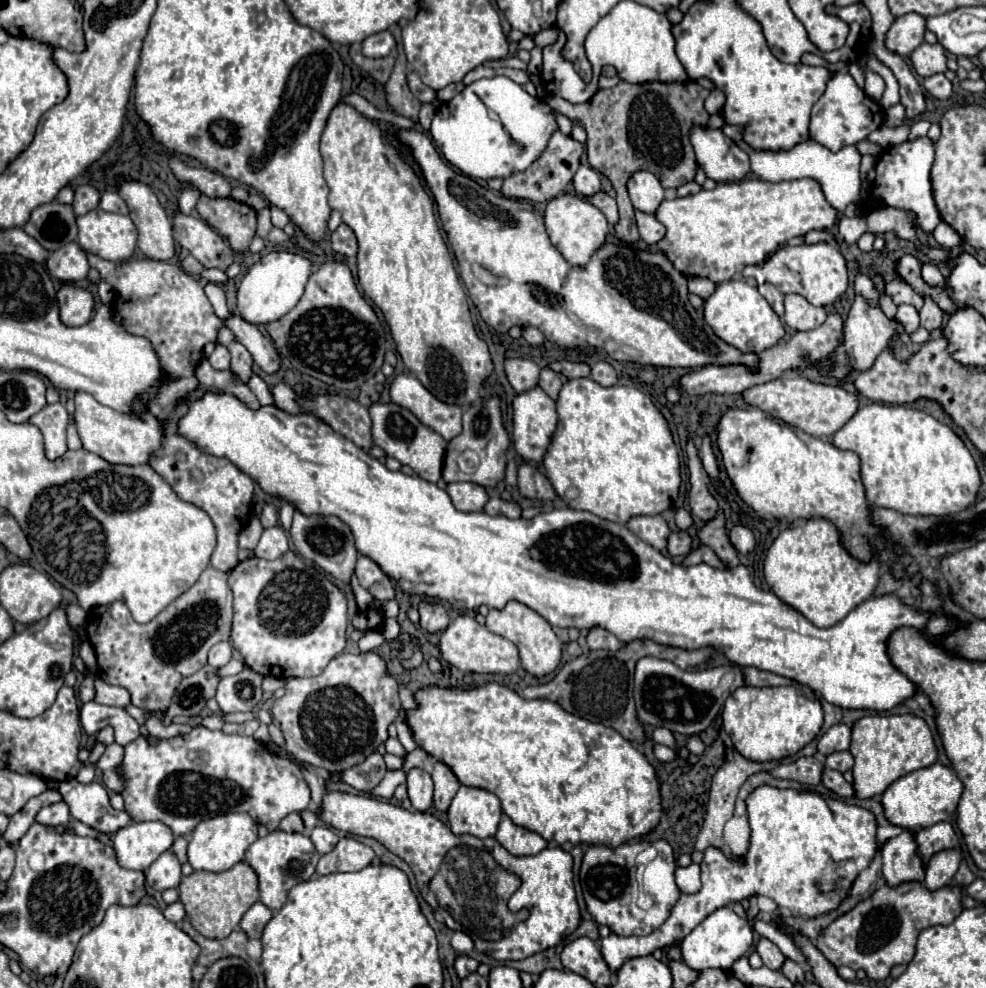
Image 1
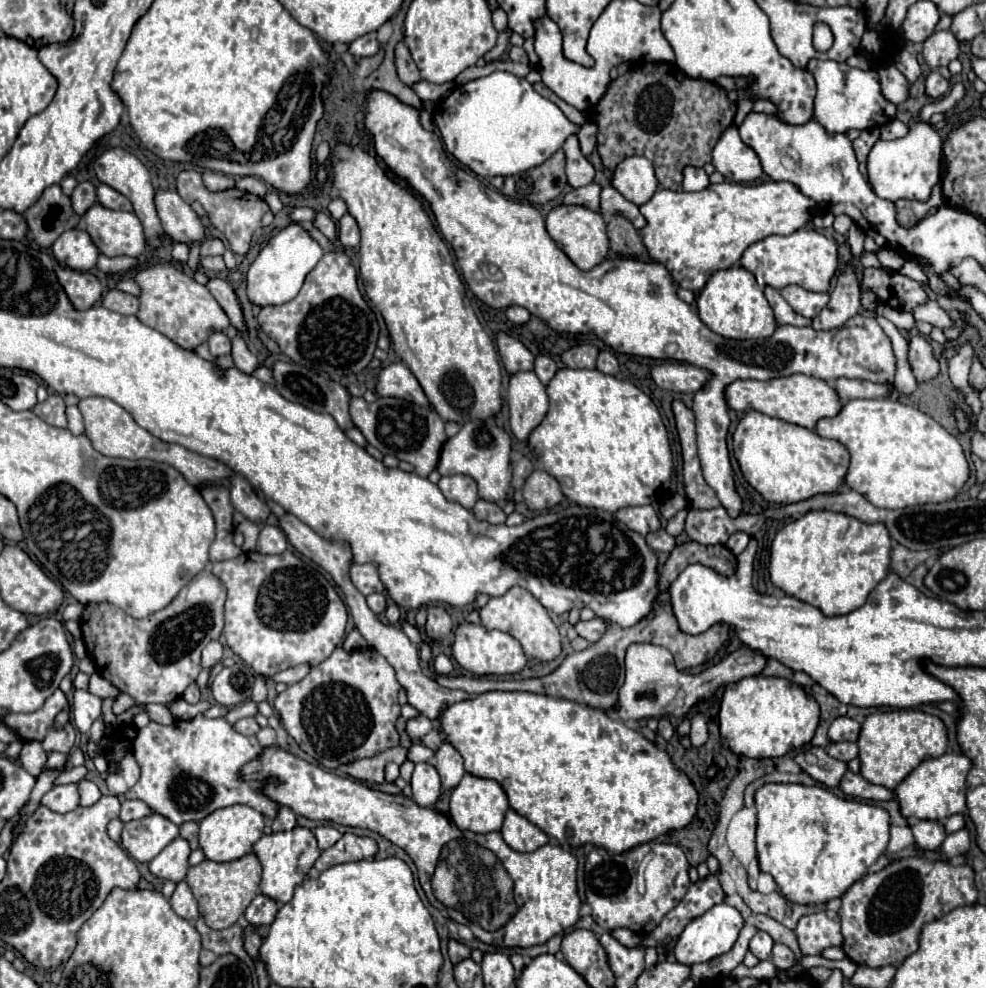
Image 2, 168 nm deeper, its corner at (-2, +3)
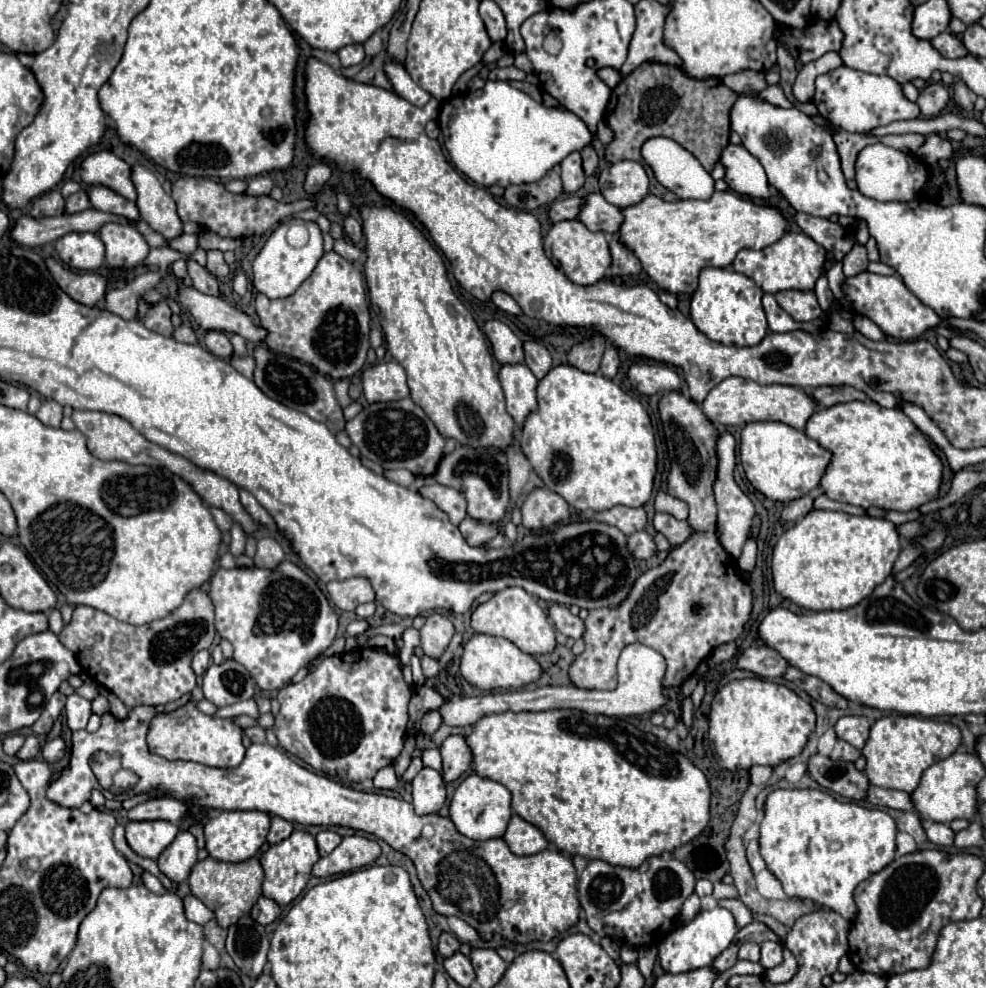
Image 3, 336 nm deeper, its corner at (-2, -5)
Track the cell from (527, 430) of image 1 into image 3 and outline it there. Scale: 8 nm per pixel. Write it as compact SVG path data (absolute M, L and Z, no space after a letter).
M504 365L500 369L500 383L506 395L506 407L518 429L522 429L526 417L538 409L536 387L538 379L526 365Z

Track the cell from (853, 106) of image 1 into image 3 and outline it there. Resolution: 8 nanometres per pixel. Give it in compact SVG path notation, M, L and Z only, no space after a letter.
M846 65L816 77L816 93L812 103L822 117L826 117L834 127L844 129L848 133L870 133L872 129L890 125L898 119L920 117L918 105L902 95L902 87L898 81L886 75L862 73Z

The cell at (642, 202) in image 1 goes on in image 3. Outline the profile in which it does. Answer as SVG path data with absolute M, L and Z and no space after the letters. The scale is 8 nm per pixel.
M618 161L600 173L600 193L620 209L640 203L648 195L648 175L636 161Z

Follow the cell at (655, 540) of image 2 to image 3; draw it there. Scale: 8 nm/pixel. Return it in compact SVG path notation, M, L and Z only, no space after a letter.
M638 531L628 537L628 551L636 559L650 559L656 555L656 543L654 537L648 535L646 531Z

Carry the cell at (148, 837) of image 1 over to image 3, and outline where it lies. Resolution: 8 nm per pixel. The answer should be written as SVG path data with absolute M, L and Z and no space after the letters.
M130 821L126 825L126 841L130 849L146 859L158 859L158 855L174 841L178 827L170 821Z

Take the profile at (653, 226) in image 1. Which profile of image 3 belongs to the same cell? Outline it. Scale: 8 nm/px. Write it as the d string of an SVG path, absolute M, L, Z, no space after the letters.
M592 193L592 195L586 195L586 205L582 207L578 219L590 231L616 233L616 231L620 231L624 215L622 215L620 207L608 203L600 193Z

